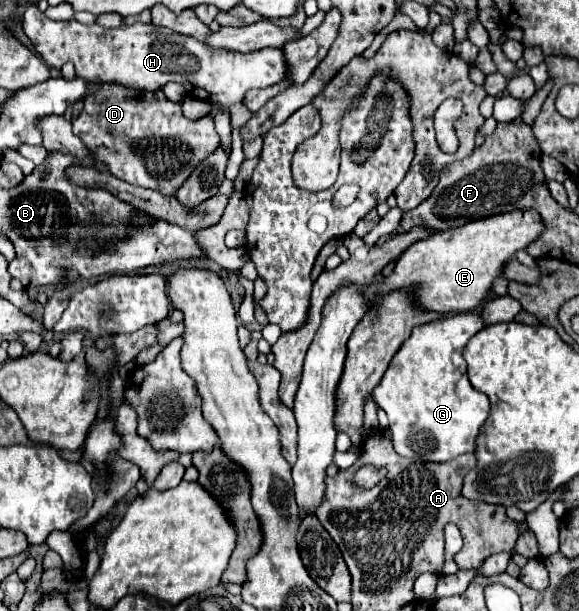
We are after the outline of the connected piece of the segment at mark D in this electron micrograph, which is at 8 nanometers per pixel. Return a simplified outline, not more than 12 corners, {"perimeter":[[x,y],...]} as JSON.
{"perimeter":[[101,87],[73,133],[111,175],[177,195],[219,147],[163,91]]}

